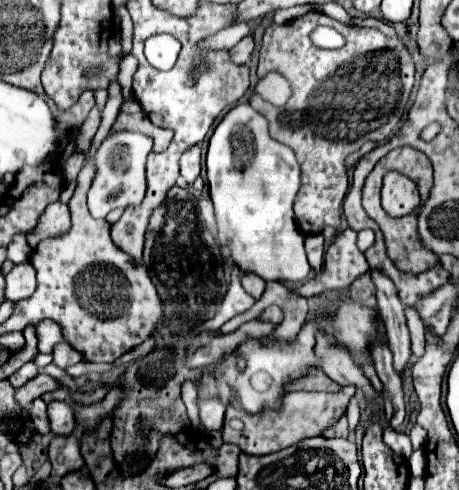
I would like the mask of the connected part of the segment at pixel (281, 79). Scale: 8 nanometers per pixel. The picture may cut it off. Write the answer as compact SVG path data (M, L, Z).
M271 72L265 78L261 78L255 90L275 106L285 106L293 92L289 86L289 80L285 80L285 76L281 76L279 72Z

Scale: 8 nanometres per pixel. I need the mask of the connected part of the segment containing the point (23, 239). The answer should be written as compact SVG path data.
M21 232L13 238L13 242L7 246L7 260L11 260L13 264L23 264L29 254L31 254L31 248L27 244L27 236L29 232Z

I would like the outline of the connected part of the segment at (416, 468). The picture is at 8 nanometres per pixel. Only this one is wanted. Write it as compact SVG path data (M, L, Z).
M415 450L413 454L411 454L411 458L409 458L409 472L413 472L413 474L425 474L425 452L423 450Z

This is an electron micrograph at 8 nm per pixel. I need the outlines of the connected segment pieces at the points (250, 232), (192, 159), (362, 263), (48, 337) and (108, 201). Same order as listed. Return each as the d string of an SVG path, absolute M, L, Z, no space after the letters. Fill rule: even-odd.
M237 104L217 124L209 140L207 170L215 170L207 178L217 210L219 242L229 246L235 264L243 272L255 272L263 280L303 282L311 266L291 210L301 188L301 166L289 146L269 136L269 122L251 104ZM253 144L261 144L261 148L253 148Z
M193 146L185 152L185 156L181 156L181 176L185 178L185 182L193 184L199 172L201 172L201 150L199 146Z
M345 228L335 236L325 254L325 272L319 272L311 282L293 286L293 292L303 298L311 298L325 290L345 290L365 272L369 272L369 264L357 248L357 232L353 228Z
M45 320L37 326L37 338L39 338L39 352L43 354L51 354L55 344L65 342L65 338L61 336L61 326L53 320Z
M119 132L105 138L97 150L97 174L87 192L87 207L93 218L105 218L113 208L141 204L145 196L145 160L153 140L141 132Z

